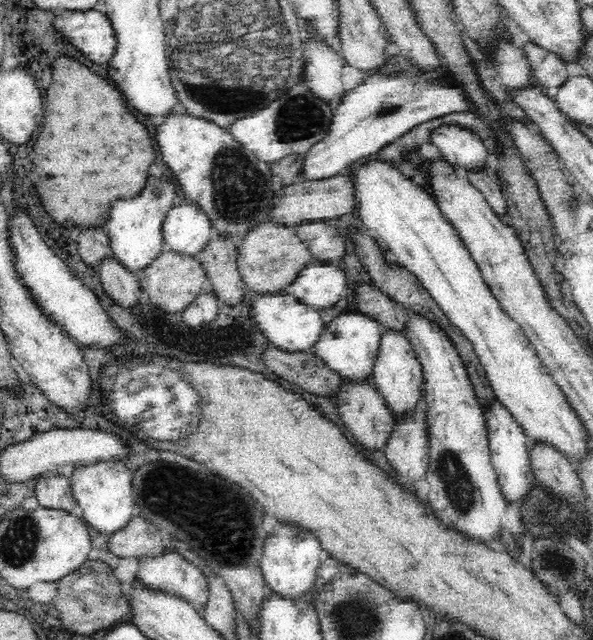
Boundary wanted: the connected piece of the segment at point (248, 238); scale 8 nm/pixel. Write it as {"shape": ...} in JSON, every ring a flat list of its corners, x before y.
{"shape":[[260,223,248,229,239,240,237,264,243,282,251,293,282,292,285,286,291,285,302,267,313,260,309,249,297,235,295,226,284,224]]}

